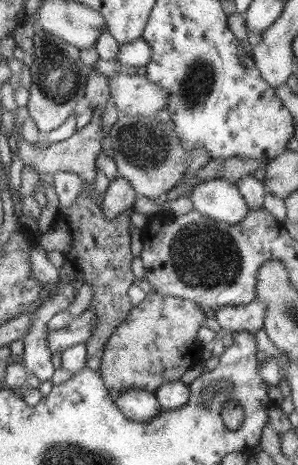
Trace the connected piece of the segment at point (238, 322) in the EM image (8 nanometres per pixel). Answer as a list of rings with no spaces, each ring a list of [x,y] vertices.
[[[258,300],[252,303],[234,305],[233,307],[220,307],[215,310],[215,320],[226,332],[237,331],[257,332],[264,325],[267,315],[267,304]]]

